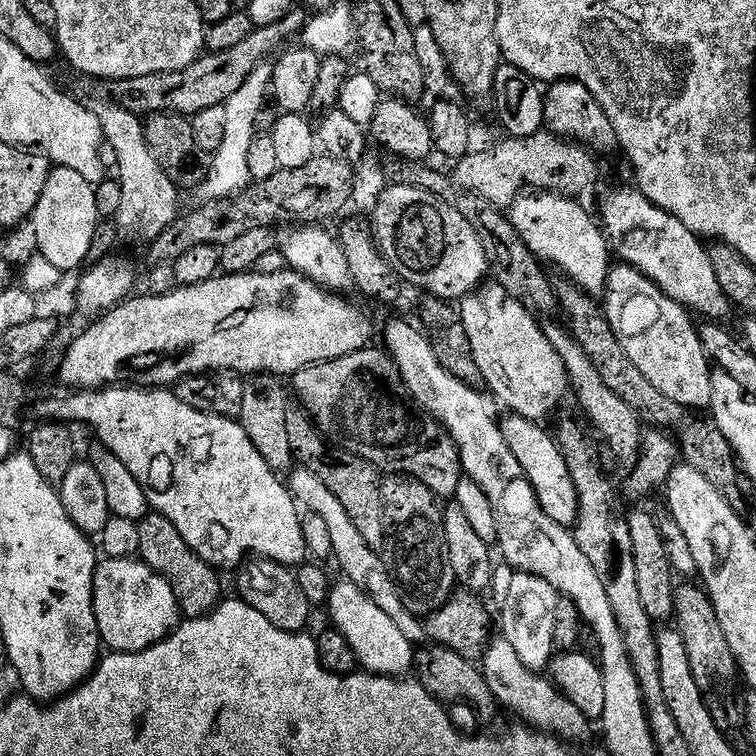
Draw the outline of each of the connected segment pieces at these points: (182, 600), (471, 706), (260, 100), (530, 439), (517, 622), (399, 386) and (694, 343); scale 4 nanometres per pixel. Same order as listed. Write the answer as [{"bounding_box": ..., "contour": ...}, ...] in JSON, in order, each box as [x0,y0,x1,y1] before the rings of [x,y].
[{"bounding_box":[138,511,222,618],"contour":[[[149,511],[148,515],[140,519],[138,525],[140,527],[138,530],[139,559],[169,583],[179,611],[188,618],[207,616],[208,613],[214,611],[222,600],[222,595],[220,596],[221,573],[198,554],[194,554],[190,546],[186,546],[186,538],[178,534],[170,518]]]},{"bounding_box":[414,646,498,730],"contour":[[[439,646],[421,647],[414,656],[414,676],[434,699],[448,709],[453,724],[461,730],[479,729],[476,728],[479,724],[486,723],[498,712],[496,699],[490,686],[486,686],[483,671],[452,649]]]},{"bounding_box":[198,62,272,201],"contour":[[[268,62],[259,64],[254,70],[254,74],[250,74],[250,78],[246,78],[246,82],[242,82],[238,94],[234,94],[234,98],[230,98],[228,103],[224,105],[226,110],[226,139],[211,157],[207,176],[198,188],[199,194],[205,196],[203,197],[205,201],[227,200],[249,190],[253,183],[250,174],[250,142],[258,135],[256,130],[258,110],[265,108],[271,87],[272,64]]]},{"bounding_box":[500,414,578,529],"contour":[[[512,414],[501,423],[500,429],[510,446],[514,450],[514,458],[518,458],[518,466],[526,474],[526,478],[534,486],[538,502],[554,522],[558,522],[566,529],[571,529],[578,518],[578,490],[574,490],[574,482],[570,478],[570,470],[566,466],[566,458],[562,454],[556,437],[537,421],[527,420]]]},{"bounding_box":[502,572,562,673],"contour":[[[516,572],[513,577],[504,596],[502,639],[514,646],[518,658],[522,658],[522,666],[543,673],[554,659],[554,610],[558,610],[562,597],[550,582],[531,576],[529,572]]]},{"bounding_box":[290,346,462,498],"contour":[[[369,346],[354,354],[346,354],[342,358],[327,360],[321,364],[312,364],[309,368],[298,370],[291,377],[290,388],[296,391],[299,407],[307,412],[316,423],[320,433],[335,447],[361,456],[384,474],[406,474],[409,480],[422,482],[438,498],[455,497],[458,482],[462,478],[460,467],[460,448],[450,438],[437,420],[433,420],[427,412],[415,410],[413,401],[408,394],[408,387],[395,358],[390,356],[383,347]]]},{"bounding_box":[602,262,713,410],"contour":[[[623,262],[617,263],[617,265],[617,268],[615,265],[609,271],[602,307],[614,330],[614,338],[618,338],[618,342],[622,342],[622,350],[626,350],[626,358],[630,358],[630,362],[634,362],[634,366],[638,366],[638,370],[642,370],[642,375],[657,390],[662,390],[662,394],[666,394],[666,398],[674,398],[674,402],[678,402],[689,410],[711,409],[713,369],[710,367],[708,355],[704,352],[697,325],[692,325],[691,318],[693,319],[693,317],[690,315],[689,309],[674,298],[670,298],[638,269]]]}]

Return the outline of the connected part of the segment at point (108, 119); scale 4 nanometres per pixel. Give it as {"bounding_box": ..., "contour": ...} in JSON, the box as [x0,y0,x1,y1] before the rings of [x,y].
{"bounding_box":[91,99,178,245],"contour":[[[111,99],[91,101],[92,113],[101,120],[104,139],[114,146],[118,154],[118,183],[121,190],[121,205],[114,215],[119,235],[125,240],[137,240],[147,245],[157,240],[178,218],[176,212],[176,195],[178,189],[172,179],[164,173],[162,166],[150,154],[150,146],[144,137],[141,117],[130,114],[130,110],[121,108]]]}

